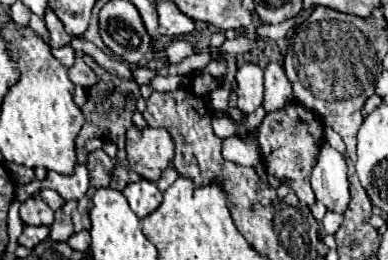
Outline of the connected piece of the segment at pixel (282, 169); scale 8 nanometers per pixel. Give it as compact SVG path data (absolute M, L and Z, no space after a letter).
M289 103L287 107L279 109L277 113L267 113L261 127L255 129L253 135L259 143L267 171L271 171L273 175L277 175L281 179L289 179L299 201L303 205L313 205L315 195L309 185L309 173L311 173L313 161L317 159L317 147L323 141L321 119L313 111L309 111L297 103Z

